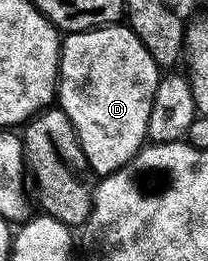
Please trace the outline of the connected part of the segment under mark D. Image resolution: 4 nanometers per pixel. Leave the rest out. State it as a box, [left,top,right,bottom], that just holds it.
[57,25,161,177]

